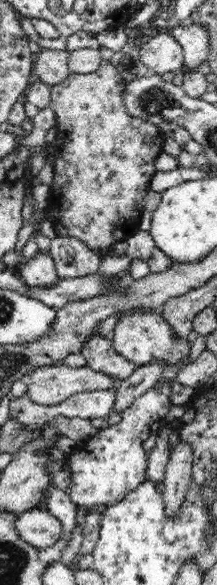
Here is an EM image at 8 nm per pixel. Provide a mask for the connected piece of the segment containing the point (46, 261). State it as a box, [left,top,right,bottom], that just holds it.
[19,252,59,289]

